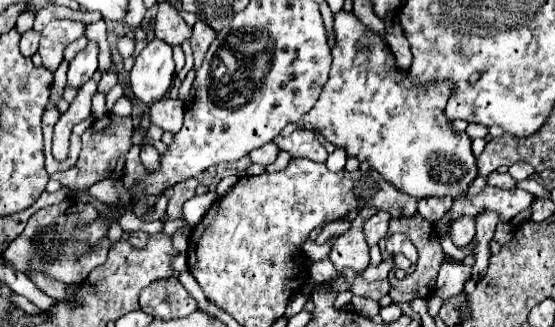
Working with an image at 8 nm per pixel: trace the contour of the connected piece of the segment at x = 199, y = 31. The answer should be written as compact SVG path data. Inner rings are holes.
M197 22L193 27L191 34L191 48L193 48L194 66L197 70L203 62L205 52L209 50L209 44L215 40L215 30L209 28L204 22Z

